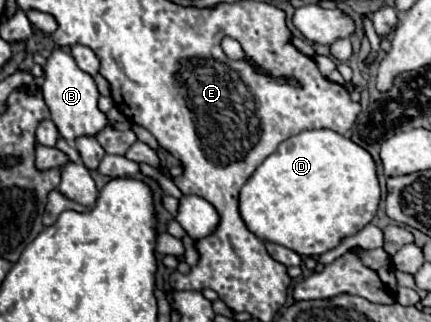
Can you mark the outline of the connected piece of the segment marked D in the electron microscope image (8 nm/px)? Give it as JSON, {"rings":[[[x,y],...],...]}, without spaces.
{"rings":[[[305,130],[281,142],[245,182],[239,194],[239,214],[261,240],[281,244],[301,256],[319,256],[337,248],[343,238],[361,232],[373,220],[379,198],[375,162],[367,150],[333,130]]]}

